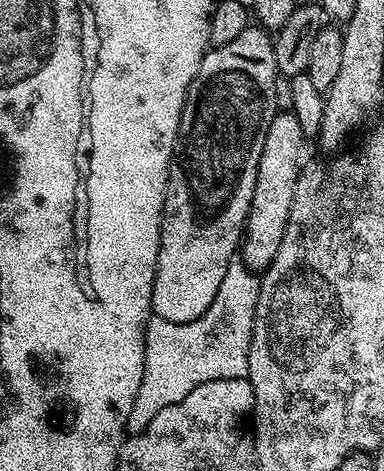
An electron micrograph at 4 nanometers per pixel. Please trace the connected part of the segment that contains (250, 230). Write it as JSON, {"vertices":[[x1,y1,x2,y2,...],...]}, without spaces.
{"vertices":[[277,110,270,121,270,129,266,129,266,141,262,144,262,157,258,161,258,177,254,181,254,197,250,201,250,213,244,223,244,233,240,245,239,256,252,271,263,273,278,257,278,245,282,245,282,233,286,233,286,221,290,221,290,201,294,201,294,185,298,185,300,168,305,162,304,143,306,137,302,133,302,125,298,125,298,117,290,111]]}

